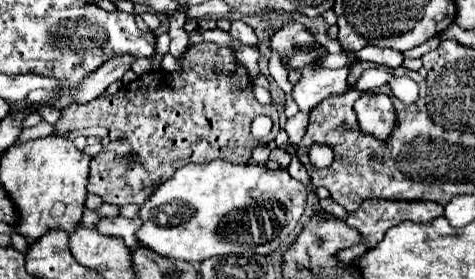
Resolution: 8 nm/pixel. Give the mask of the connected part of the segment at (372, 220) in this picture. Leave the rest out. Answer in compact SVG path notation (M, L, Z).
M365 200L357 212L349 214L347 224L355 226L363 234L363 244L375 248L385 232L391 226L401 224L403 220L411 222L431 222L433 218L443 216L441 204L423 204L423 202L397 202L397 200Z

